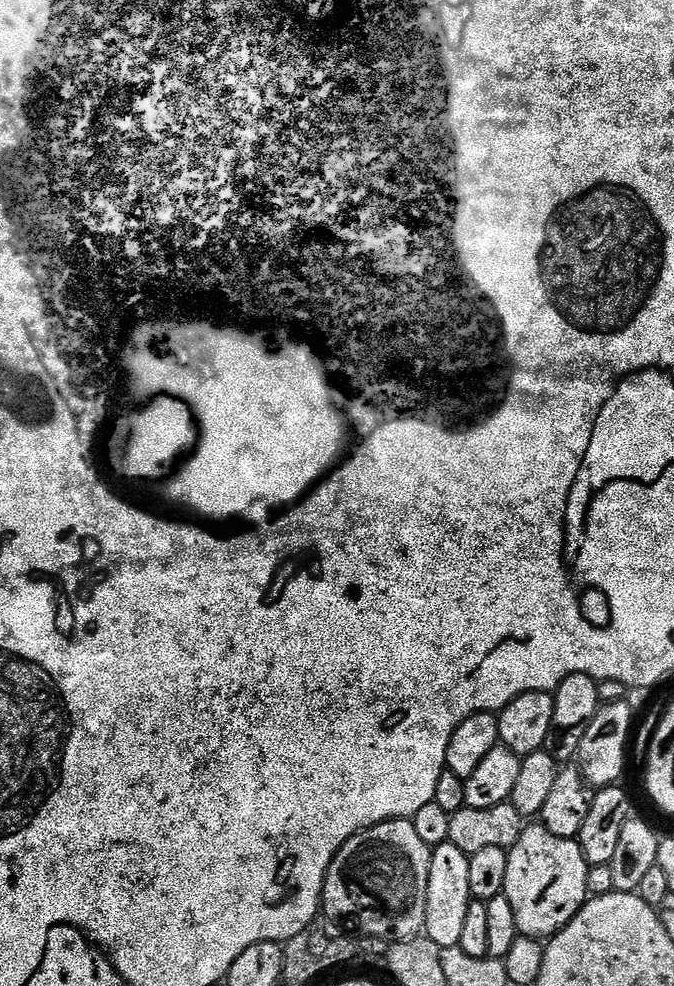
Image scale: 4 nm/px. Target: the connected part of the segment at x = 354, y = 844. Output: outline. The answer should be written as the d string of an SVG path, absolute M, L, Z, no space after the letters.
M411 819L387 820L351 836L328 867L324 879L323 915L353 933L361 932L364 938L386 939L389 942L416 939L424 932L426 922L426 886L430 882L431 857L432 849L422 842Z

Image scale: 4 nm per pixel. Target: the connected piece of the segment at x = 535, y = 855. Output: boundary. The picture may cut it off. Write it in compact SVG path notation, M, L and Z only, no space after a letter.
M532 822L520 833L518 842L507 849L508 861L506 862L506 882L502 895L510 902L514 909L514 922L518 926L520 935L534 936L537 938L551 938L561 932L588 903L588 859L580 849L579 839L567 840L550 834L544 825Z

